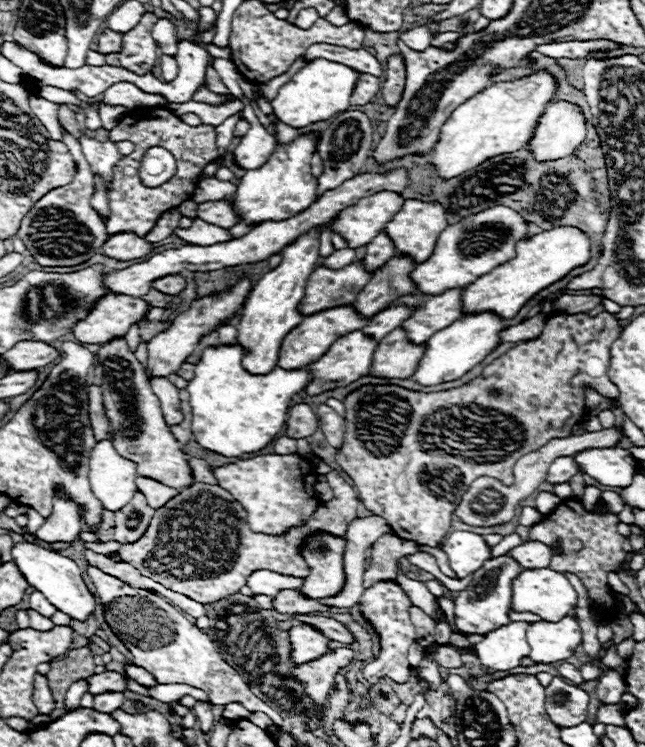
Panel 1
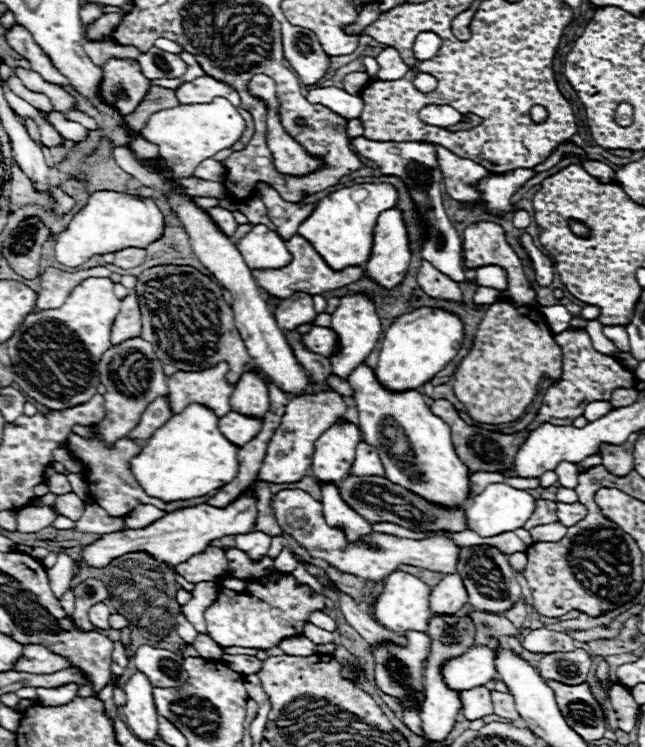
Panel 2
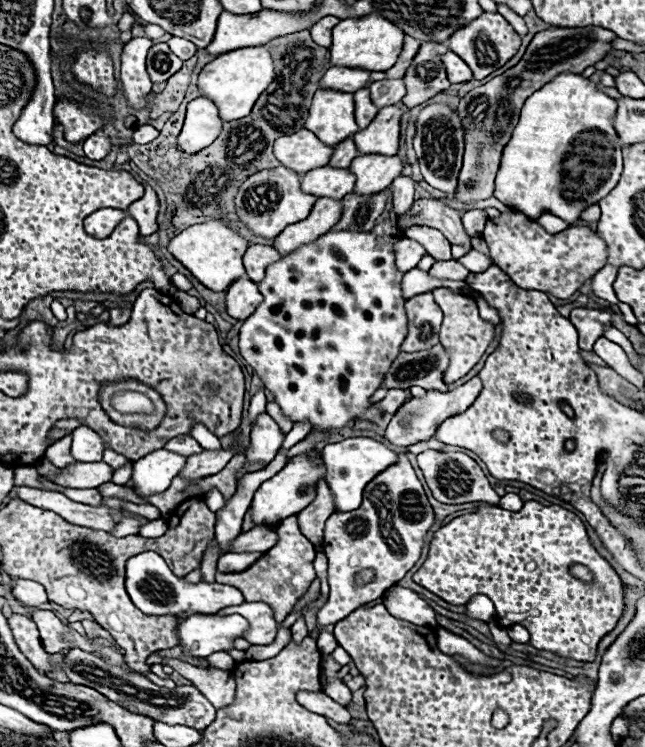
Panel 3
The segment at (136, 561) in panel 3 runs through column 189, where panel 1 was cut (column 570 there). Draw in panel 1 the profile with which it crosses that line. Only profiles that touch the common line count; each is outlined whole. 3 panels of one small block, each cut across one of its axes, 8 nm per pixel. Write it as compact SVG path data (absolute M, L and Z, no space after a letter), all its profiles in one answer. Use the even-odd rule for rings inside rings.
M524 568L512 582L512 610L514 612L532 612L538 614L542 620L558 622L576 608L576 590L568 582L562 572L554 572L550 568Z

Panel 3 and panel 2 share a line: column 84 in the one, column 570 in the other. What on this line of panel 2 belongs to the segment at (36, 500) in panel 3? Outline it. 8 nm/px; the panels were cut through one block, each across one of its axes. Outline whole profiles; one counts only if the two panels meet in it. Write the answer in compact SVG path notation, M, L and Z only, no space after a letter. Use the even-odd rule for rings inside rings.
M574 502L574 504L558 504L558 520L570 528L574 526L576 522L580 522L584 516L586 516L586 506L580 504L580 502Z

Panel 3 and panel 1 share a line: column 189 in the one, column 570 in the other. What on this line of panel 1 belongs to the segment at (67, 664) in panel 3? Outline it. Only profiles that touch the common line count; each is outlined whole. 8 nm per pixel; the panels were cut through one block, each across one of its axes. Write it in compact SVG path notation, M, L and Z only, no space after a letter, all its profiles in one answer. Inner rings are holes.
M554 676L550 686L546 686L546 714L552 718L556 726L578 726L586 722L586 708L588 708L588 694L572 684L568 684L562 676Z

